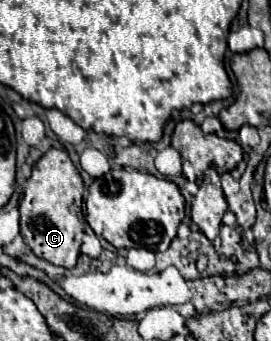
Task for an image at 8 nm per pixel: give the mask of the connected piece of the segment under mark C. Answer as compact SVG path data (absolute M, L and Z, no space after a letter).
M50 148L32 168L20 200L20 234L30 250L56 266L74 268L84 236L84 182L66 150Z

